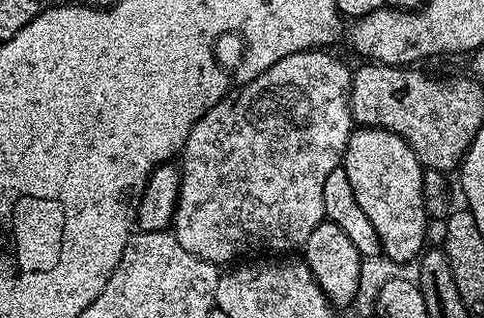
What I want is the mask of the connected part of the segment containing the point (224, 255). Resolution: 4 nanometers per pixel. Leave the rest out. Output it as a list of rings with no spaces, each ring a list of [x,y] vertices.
[[[323,49],[298,51],[277,61],[253,81],[242,84],[235,93],[239,95],[228,93],[193,124],[181,152],[183,180],[173,224],[181,249],[216,265],[231,265],[244,257],[258,256],[258,251],[302,248],[309,233],[324,222],[325,177],[341,166],[353,130],[349,98],[352,68],[327,53]]]

